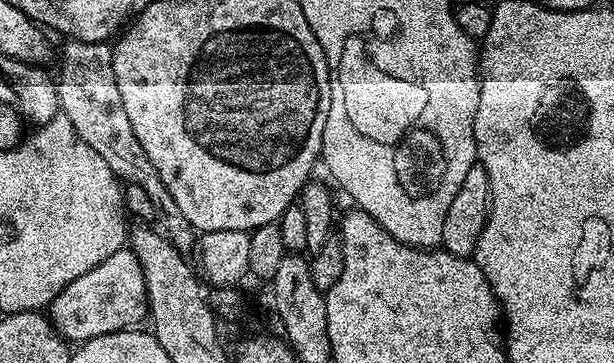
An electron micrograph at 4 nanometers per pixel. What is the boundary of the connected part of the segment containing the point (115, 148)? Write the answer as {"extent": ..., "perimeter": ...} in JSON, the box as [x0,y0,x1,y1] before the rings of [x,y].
{"extent":[56,39,196,254],"perimeter":[[[67,39],[62,48],[62,65],[56,72],[56,87],[58,90],[58,107],[61,115],[67,116],[72,121],[72,126],[76,126],[76,134],[108,162],[108,170],[117,176],[119,181],[126,184],[141,186],[148,193],[148,198],[156,202],[156,210],[160,217],[160,228],[167,240],[172,242],[172,246],[177,252],[190,254],[196,248],[196,232],[191,228],[190,223],[180,214],[180,206],[172,202],[172,194],[168,194],[168,186],[160,182],[160,174],[156,174],[156,166],[152,166],[152,161],[148,159],[148,153],[144,146],[140,146],[140,138],[132,131],[132,122],[128,122],[128,113],[124,111],[124,98],[120,98],[120,86],[116,86],[116,74],[114,73],[114,49],[106,42],[84,42],[83,40]]]}

